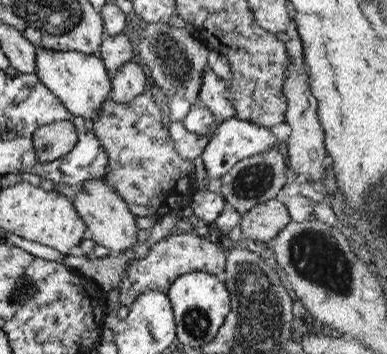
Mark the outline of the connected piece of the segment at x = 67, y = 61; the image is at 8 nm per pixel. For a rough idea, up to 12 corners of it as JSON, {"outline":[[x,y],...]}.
{"outline":[[36,48],[35,75],[92,120],[110,92],[99,56]]}

